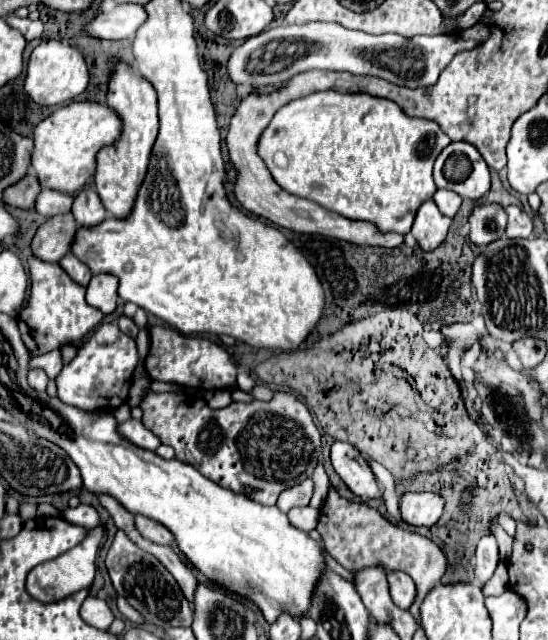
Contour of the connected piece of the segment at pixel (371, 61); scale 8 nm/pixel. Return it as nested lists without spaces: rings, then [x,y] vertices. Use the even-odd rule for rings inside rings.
[[[305,23],[305,25],[279,25],[249,37],[239,45],[227,61],[227,75],[235,85],[281,85],[293,75],[309,69],[349,71],[355,75],[373,75],[389,83],[409,89],[429,87],[437,83],[441,71],[451,59],[479,45],[477,41],[453,37],[453,35],[417,35],[405,39],[395,33],[369,35],[363,31],[351,31],[337,23]]]

